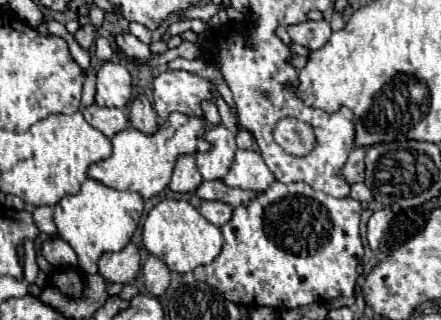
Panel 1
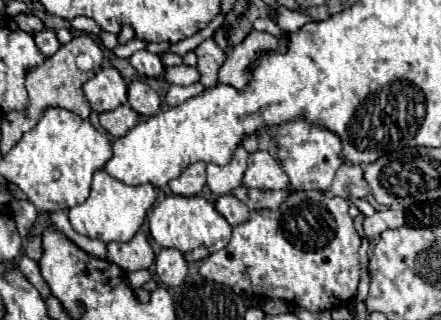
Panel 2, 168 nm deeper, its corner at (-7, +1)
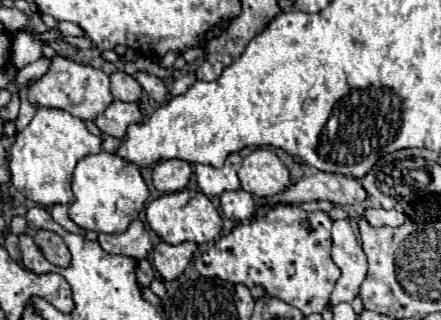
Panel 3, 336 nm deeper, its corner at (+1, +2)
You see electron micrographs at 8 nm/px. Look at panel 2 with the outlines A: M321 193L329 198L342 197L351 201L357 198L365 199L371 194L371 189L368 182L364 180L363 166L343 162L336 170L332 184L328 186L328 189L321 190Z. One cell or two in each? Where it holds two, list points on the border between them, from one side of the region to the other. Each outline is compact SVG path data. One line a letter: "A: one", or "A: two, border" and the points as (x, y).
A: one

